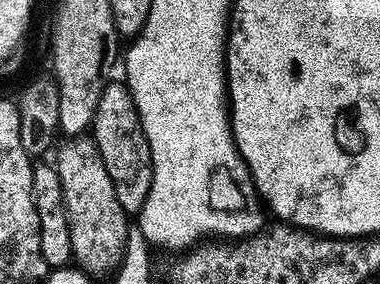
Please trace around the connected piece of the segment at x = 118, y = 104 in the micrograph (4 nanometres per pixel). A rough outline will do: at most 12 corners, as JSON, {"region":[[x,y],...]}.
{"region":[[102,84],[91,140],[140,214],[153,160],[128,84]]}

